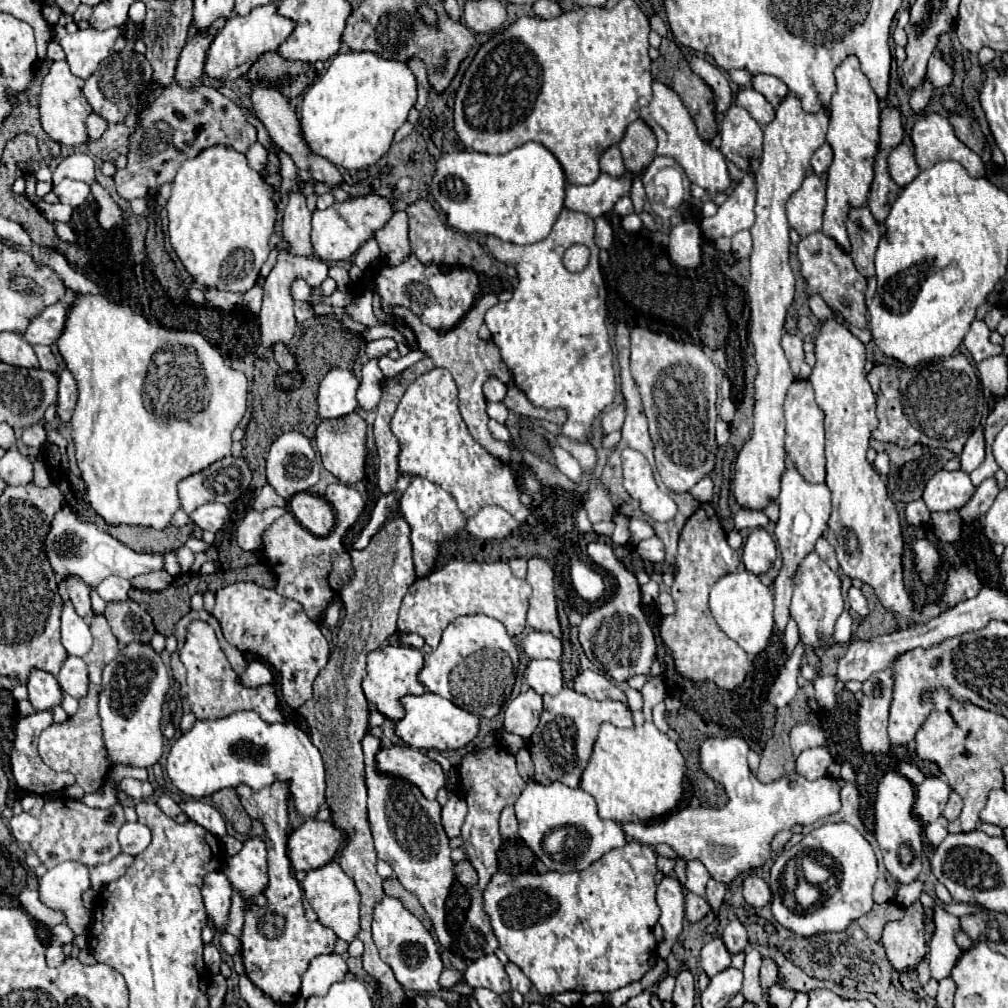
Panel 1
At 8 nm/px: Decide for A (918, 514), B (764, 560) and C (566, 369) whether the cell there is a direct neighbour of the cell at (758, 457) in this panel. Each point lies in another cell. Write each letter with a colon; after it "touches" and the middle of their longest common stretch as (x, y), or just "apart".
A: apart
B: apart
C: apart

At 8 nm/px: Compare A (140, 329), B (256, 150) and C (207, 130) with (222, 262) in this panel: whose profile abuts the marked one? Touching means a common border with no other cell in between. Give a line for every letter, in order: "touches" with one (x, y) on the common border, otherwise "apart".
A: apart
B: touches (249, 165)
C: touches (202, 150)

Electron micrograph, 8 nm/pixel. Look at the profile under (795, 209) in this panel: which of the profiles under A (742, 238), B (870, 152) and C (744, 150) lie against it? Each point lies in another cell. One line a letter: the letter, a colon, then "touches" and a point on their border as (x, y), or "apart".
A: apart
B: touches (825, 205)
C: apart

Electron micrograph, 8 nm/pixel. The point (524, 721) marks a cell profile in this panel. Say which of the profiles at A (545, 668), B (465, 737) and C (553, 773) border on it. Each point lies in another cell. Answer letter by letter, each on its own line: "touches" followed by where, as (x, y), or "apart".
A: touches (534, 690)
B: apart
C: touches (539, 720)

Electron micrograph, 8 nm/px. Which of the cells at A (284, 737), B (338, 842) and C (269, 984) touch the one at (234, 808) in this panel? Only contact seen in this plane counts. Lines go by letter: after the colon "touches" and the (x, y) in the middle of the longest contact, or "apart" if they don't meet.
A: touches (221, 788)
B: apart
C: touches (242, 804)

